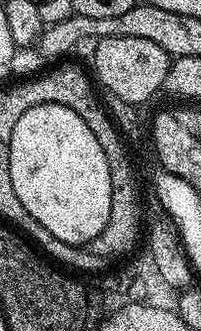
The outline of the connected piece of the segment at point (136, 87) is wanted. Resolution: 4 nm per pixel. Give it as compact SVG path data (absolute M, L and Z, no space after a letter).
M113 36L98 39L93 74L104 91L119 96L121 100L142 104L163 90L163 81L172 61L165 48L152 44L150 40L140 40L137 36Z

